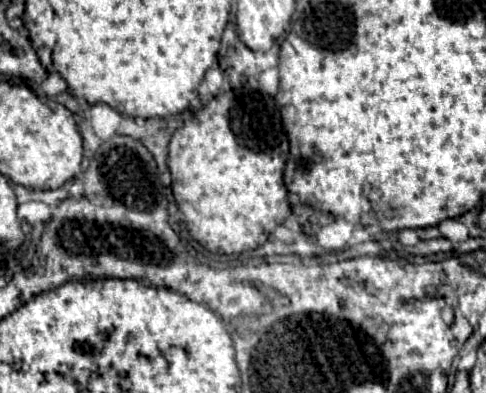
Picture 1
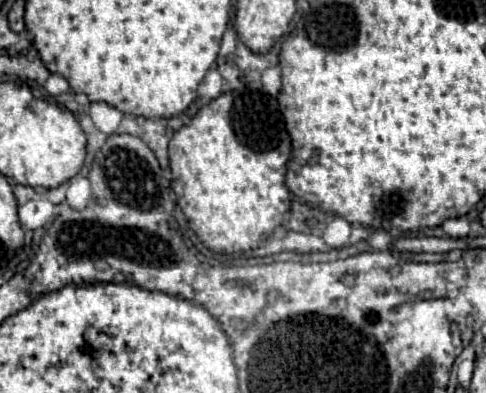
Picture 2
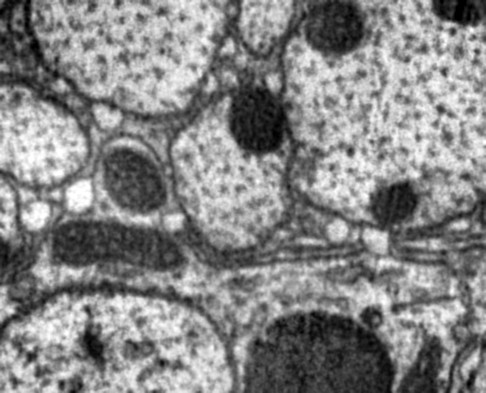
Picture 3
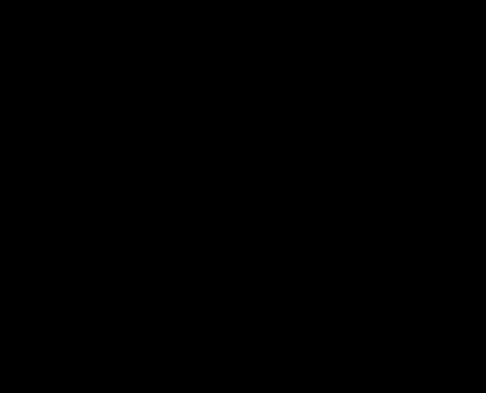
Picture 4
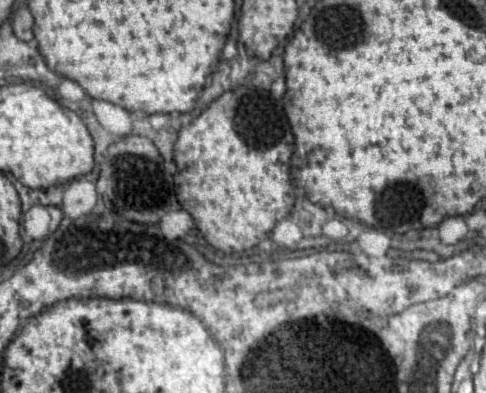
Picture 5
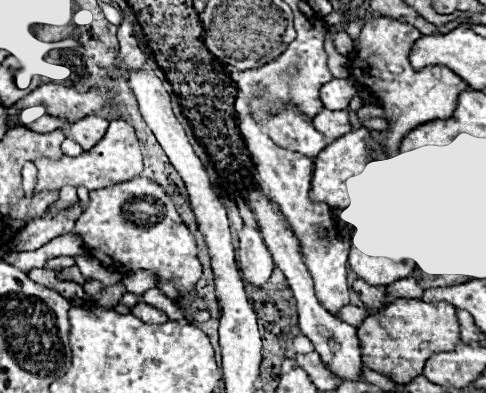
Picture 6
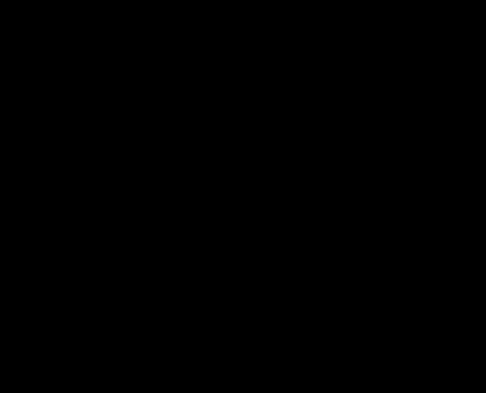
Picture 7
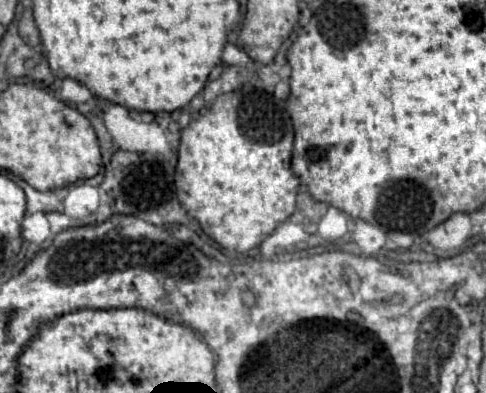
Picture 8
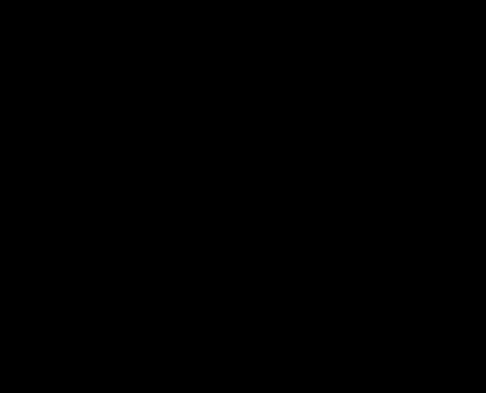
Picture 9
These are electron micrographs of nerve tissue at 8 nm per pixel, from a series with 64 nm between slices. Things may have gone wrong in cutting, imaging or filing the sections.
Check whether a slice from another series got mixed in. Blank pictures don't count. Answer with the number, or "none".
6

